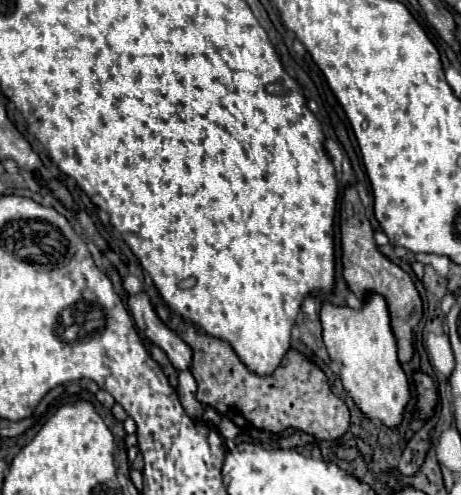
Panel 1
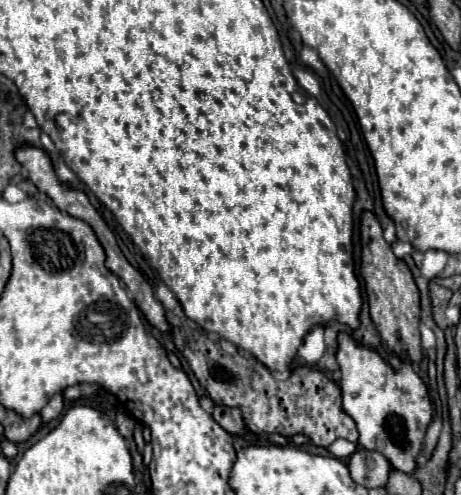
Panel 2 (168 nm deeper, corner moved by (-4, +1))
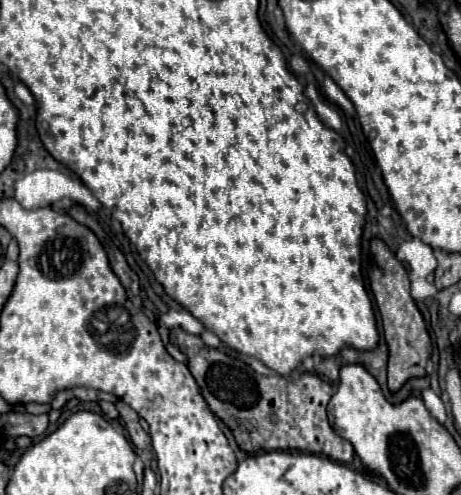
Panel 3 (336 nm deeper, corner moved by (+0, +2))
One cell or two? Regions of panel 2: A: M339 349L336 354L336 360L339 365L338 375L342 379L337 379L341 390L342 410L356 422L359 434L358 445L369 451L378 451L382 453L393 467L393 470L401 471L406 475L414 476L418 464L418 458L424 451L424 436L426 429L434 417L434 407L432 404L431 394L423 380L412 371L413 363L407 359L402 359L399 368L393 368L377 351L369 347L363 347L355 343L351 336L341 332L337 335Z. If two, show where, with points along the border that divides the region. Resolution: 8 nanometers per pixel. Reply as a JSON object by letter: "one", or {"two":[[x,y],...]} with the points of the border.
{"A":"one"}

